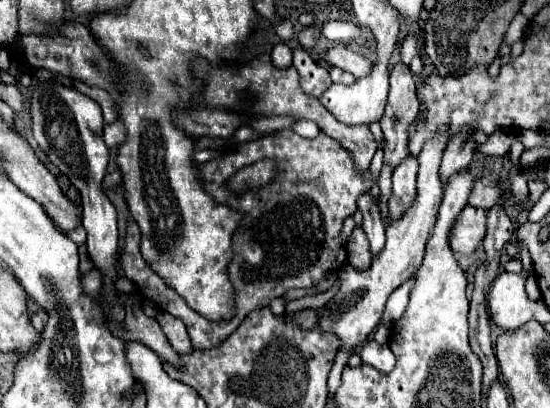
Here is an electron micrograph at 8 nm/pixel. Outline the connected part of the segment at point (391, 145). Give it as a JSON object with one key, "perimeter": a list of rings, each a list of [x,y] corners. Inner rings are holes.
{"perimeter":[[[397,63],[393,73],[391,73],[391,87],[389,87],[389,99],[387,99],[387,107],[385,113],[381,117],[381,127],[383,127],[383,135],[385,135],[385,147],[383,147],[383,169],[379,175],[379,209],[381,209],[381,217],[383,221],[389,219],[389,209],[387,209],[387,201],[391,195],[391,173],[393,169],[409,155],[408,149],[408,129],[419,114],[419,101],[417,101],[417,83],[411,75],[411,69],[405,67],[403,63]]]}

